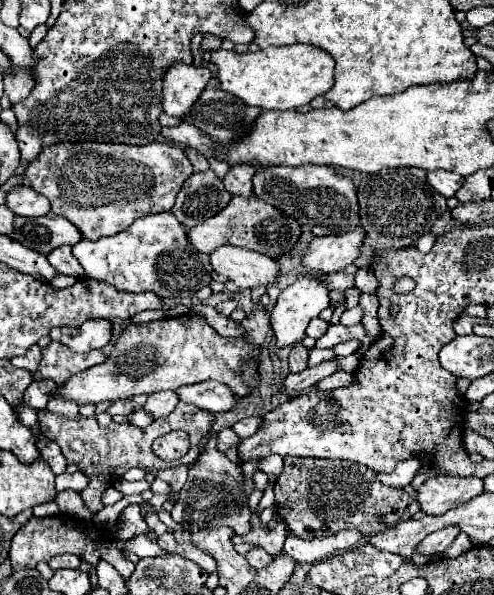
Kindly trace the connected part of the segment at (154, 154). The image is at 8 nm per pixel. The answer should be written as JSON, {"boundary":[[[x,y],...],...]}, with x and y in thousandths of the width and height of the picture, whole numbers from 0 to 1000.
{"boundary":[[[152,239],[148,245],[91,249],[83,266],[75,266],[67,279],[55,279],[47,309],[95,329],[103,339],[103,356],[148,373],[168,400],[200,403],[204,397],[229,397],[257,387],[277,366],[346,353],[362,316],[387,292],[387,272],[379,269],[370,249],[350,239],[310,239],[298,245]]]}

